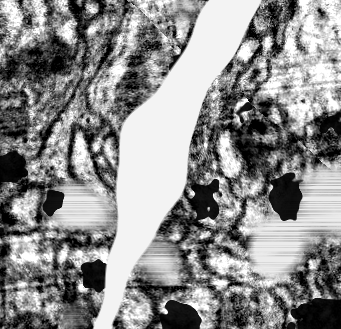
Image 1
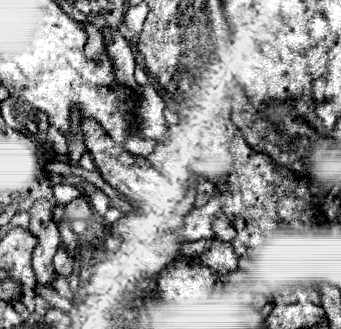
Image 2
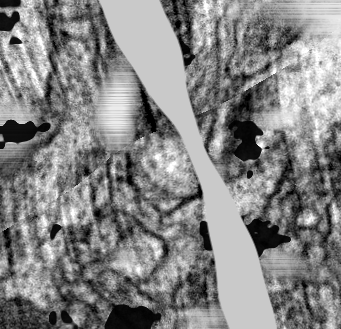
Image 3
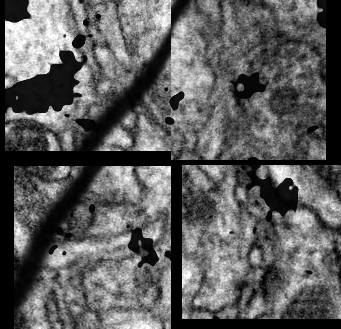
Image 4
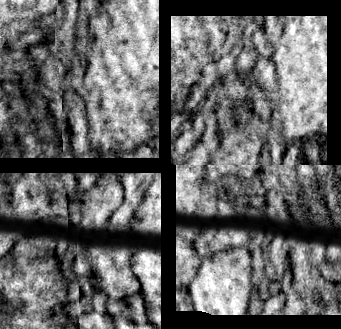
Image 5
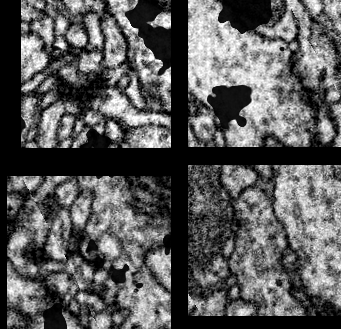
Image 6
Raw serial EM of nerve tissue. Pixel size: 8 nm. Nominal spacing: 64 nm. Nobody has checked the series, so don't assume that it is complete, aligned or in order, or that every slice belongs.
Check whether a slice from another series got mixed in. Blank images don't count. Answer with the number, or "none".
none

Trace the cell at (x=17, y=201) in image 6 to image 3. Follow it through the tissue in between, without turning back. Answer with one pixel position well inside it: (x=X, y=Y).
(x=166, y=204)

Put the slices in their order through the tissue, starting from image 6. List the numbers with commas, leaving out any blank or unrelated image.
6, 3, 2, 1, 4, 5

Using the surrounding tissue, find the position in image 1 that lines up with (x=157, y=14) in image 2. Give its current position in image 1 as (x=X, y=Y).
(x=160, y=19)

